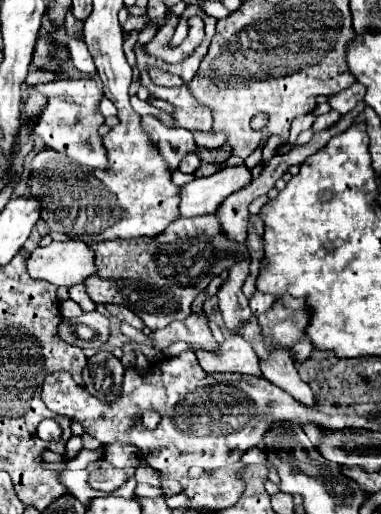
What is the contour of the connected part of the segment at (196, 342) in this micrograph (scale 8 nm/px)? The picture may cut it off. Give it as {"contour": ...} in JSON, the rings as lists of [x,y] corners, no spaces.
{"contour":[[[194,313],[184,321],[174,321],[172,325],[154,331],[152,339],[154,339],[154,349],[158,351],[166,349],[174,341],[186,341],[192,349],[202,349],[202,351],[218,349],[218,343],[208,329],[208,317],[206,315],[196,317]]]}

